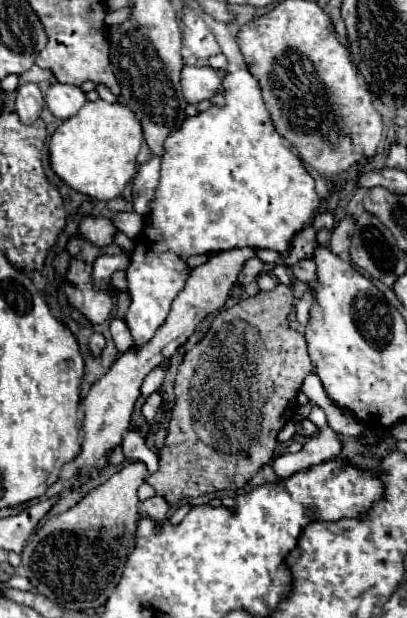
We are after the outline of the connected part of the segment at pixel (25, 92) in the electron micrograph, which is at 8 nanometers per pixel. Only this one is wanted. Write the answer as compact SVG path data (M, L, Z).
M24 83L16 91L16 113L22 123L34 123L44 109L44 95L38 85Z

